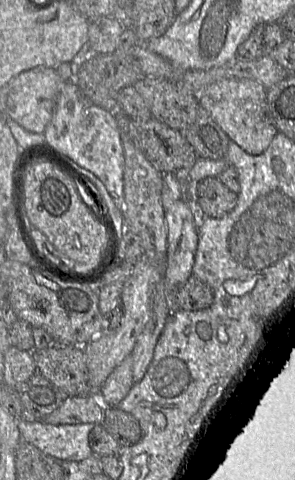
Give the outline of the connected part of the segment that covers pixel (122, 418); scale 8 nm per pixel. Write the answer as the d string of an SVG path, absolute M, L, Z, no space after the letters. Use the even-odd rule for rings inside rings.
M104 407L101 424L119 443L120 447L128 447L143 437L139 422L130 414L118 407Z

